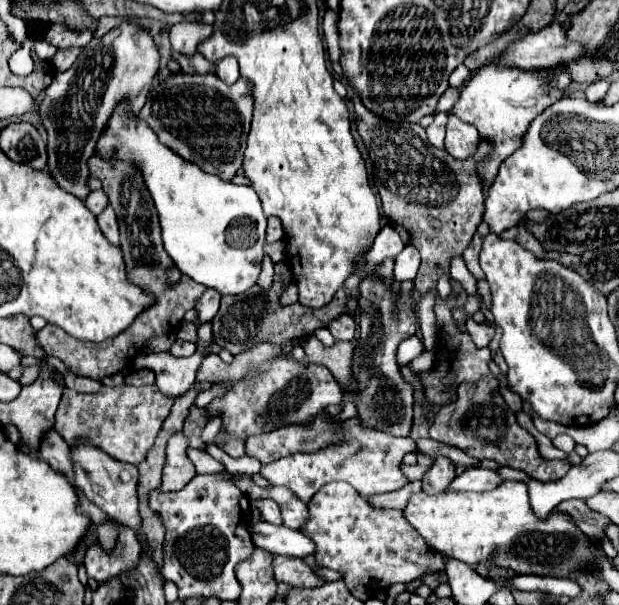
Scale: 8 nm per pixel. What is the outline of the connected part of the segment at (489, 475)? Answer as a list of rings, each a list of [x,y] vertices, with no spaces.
[[[466,468],[460,476],[456,476],[446,492],[462,492],[462,490],[474,490],[474,492],[484,492],[492,490],[502,482],[502,478],[494,470],[484,470],[484,468]]]

